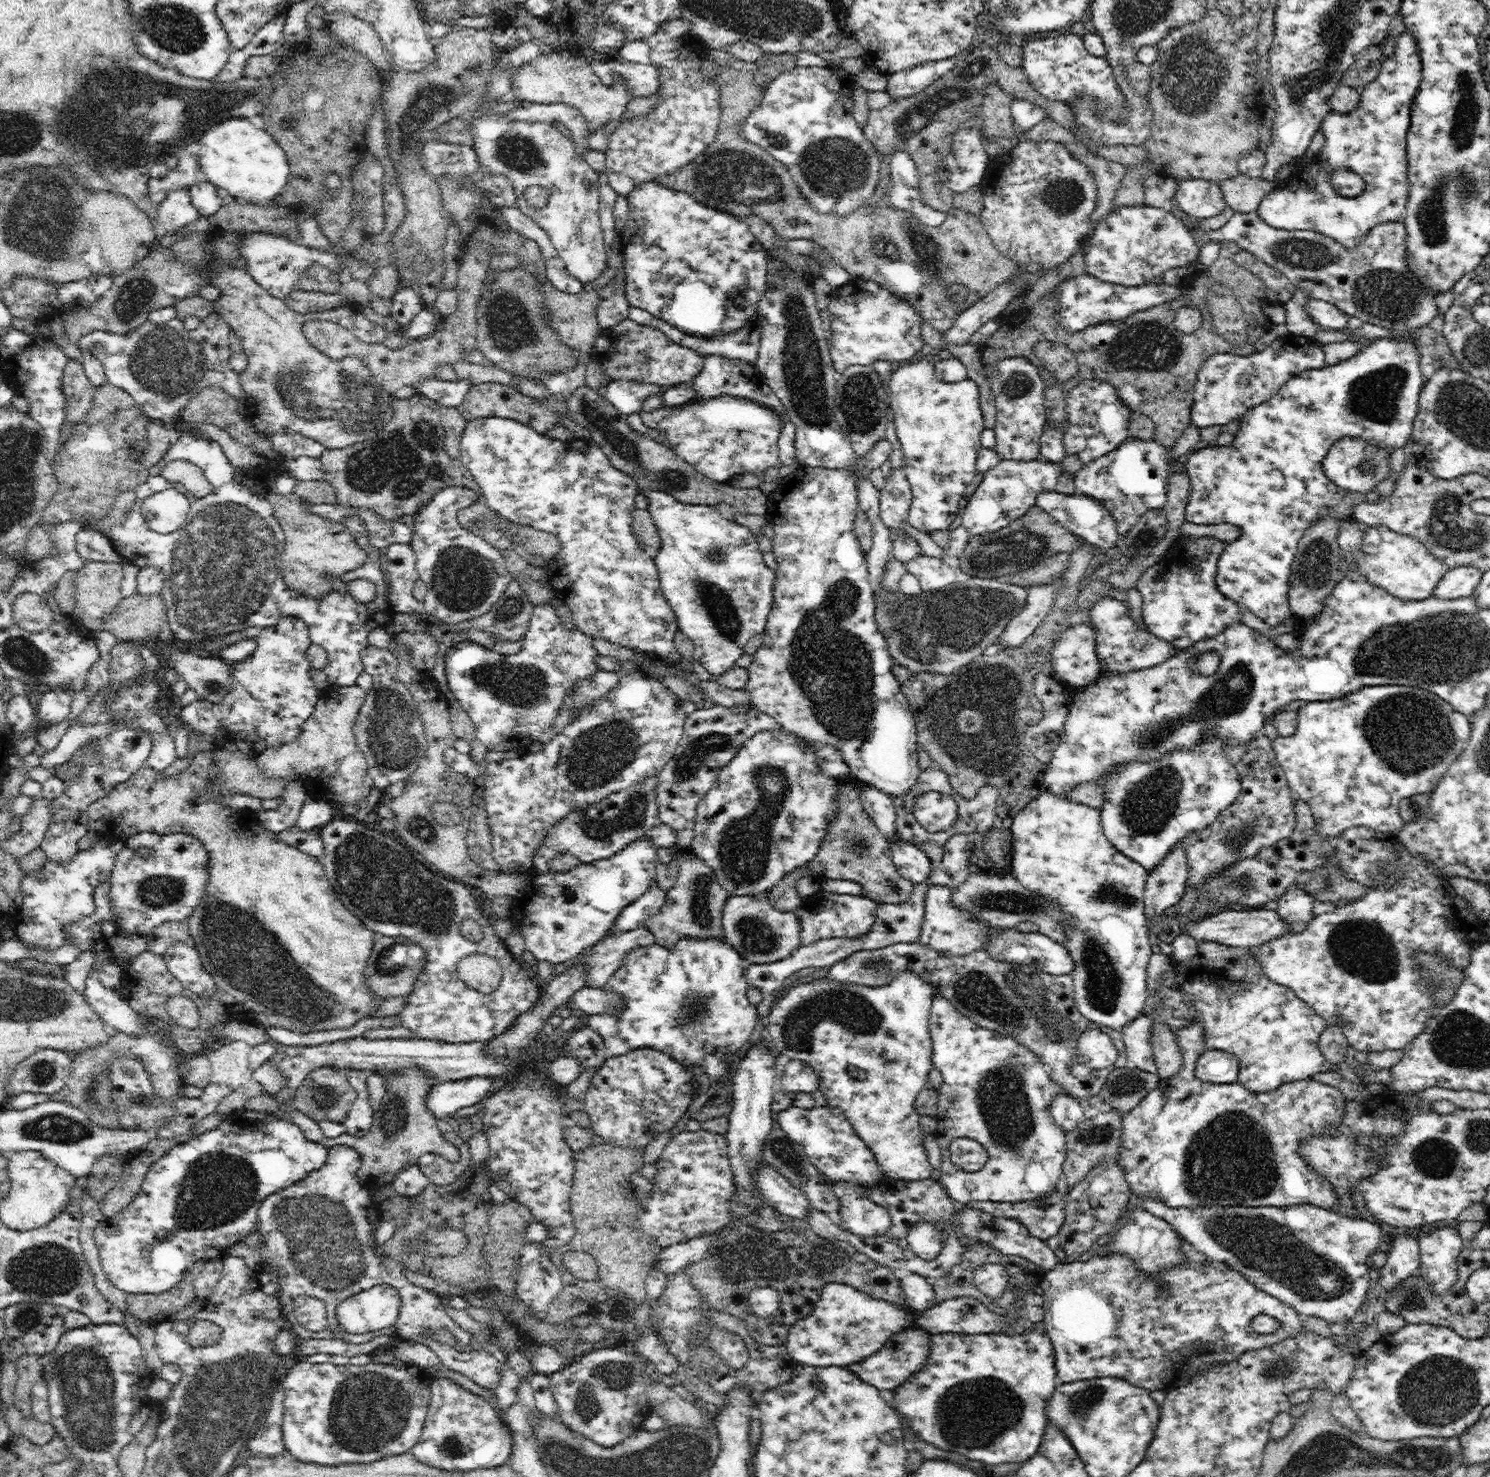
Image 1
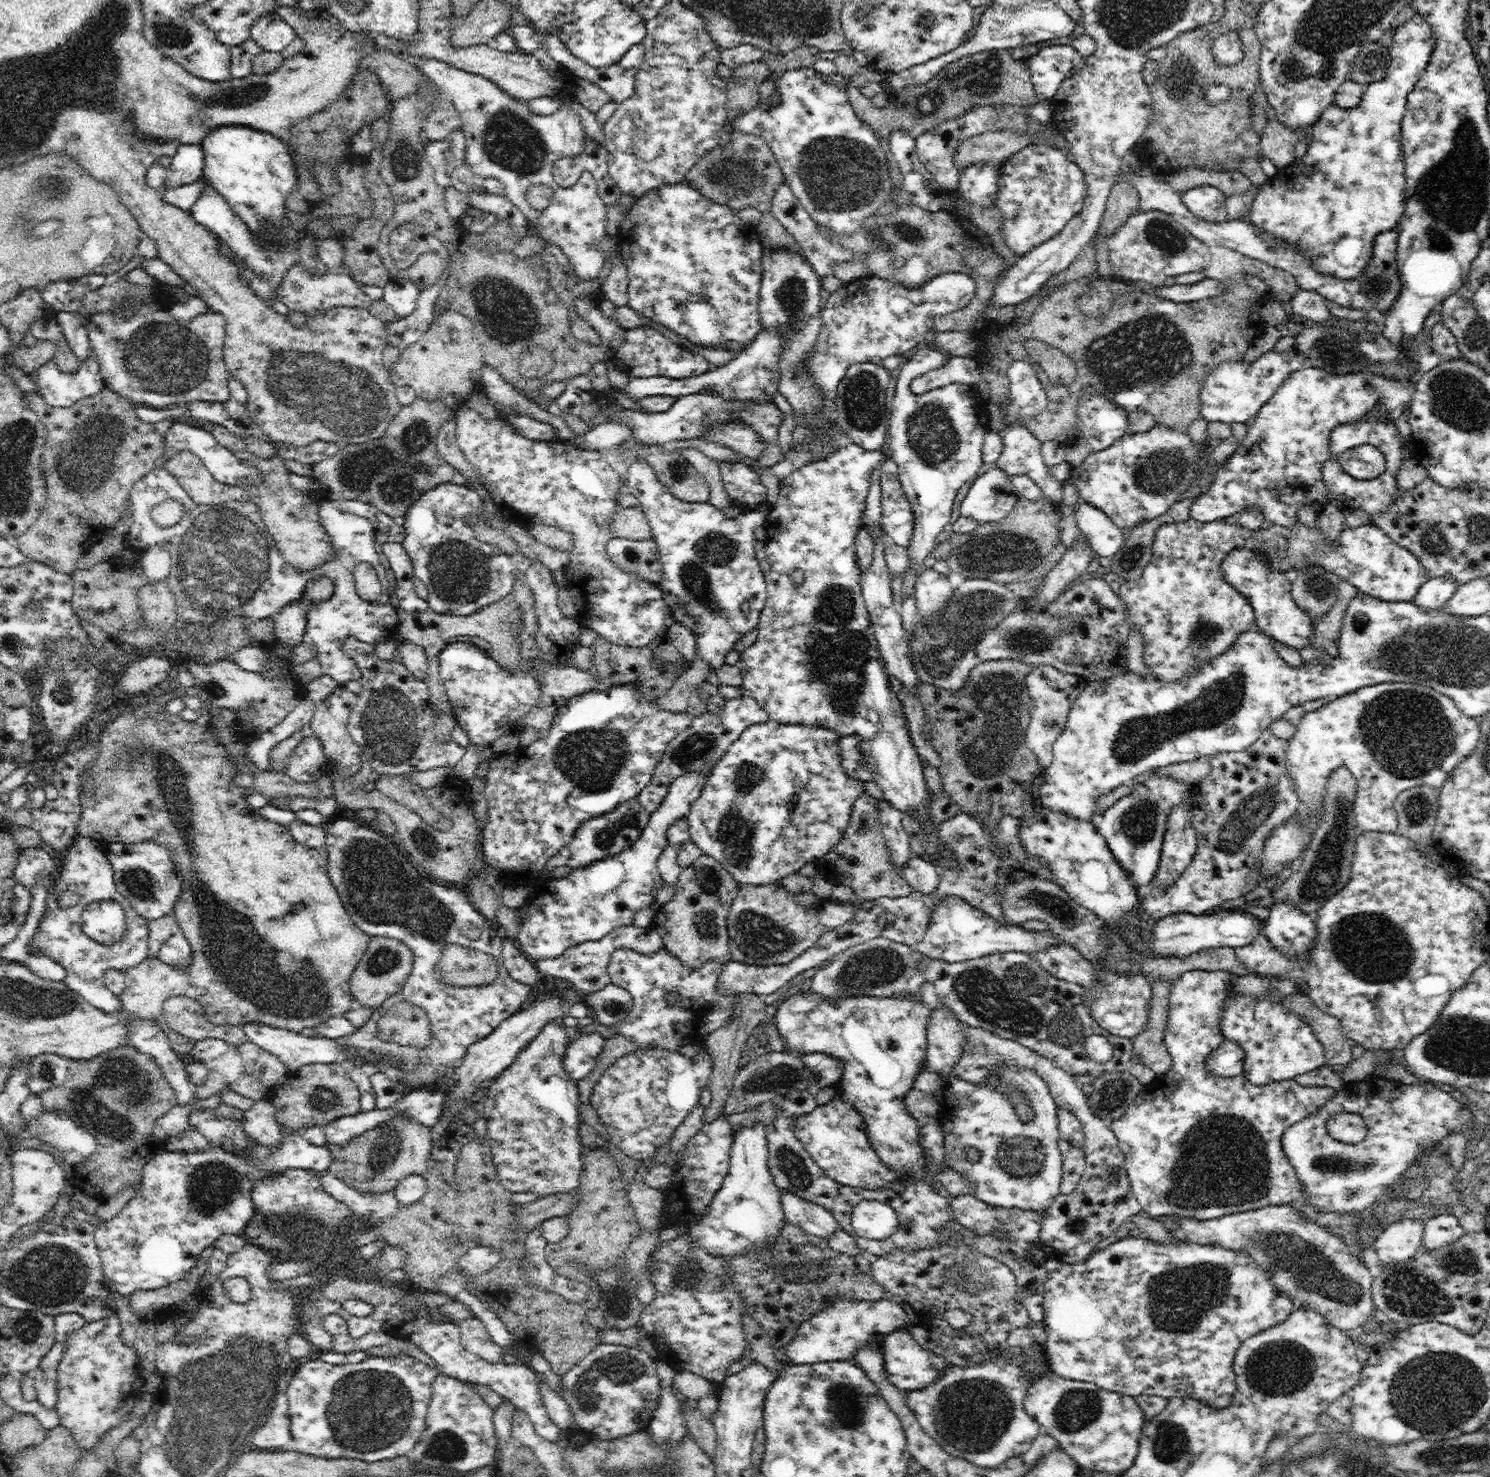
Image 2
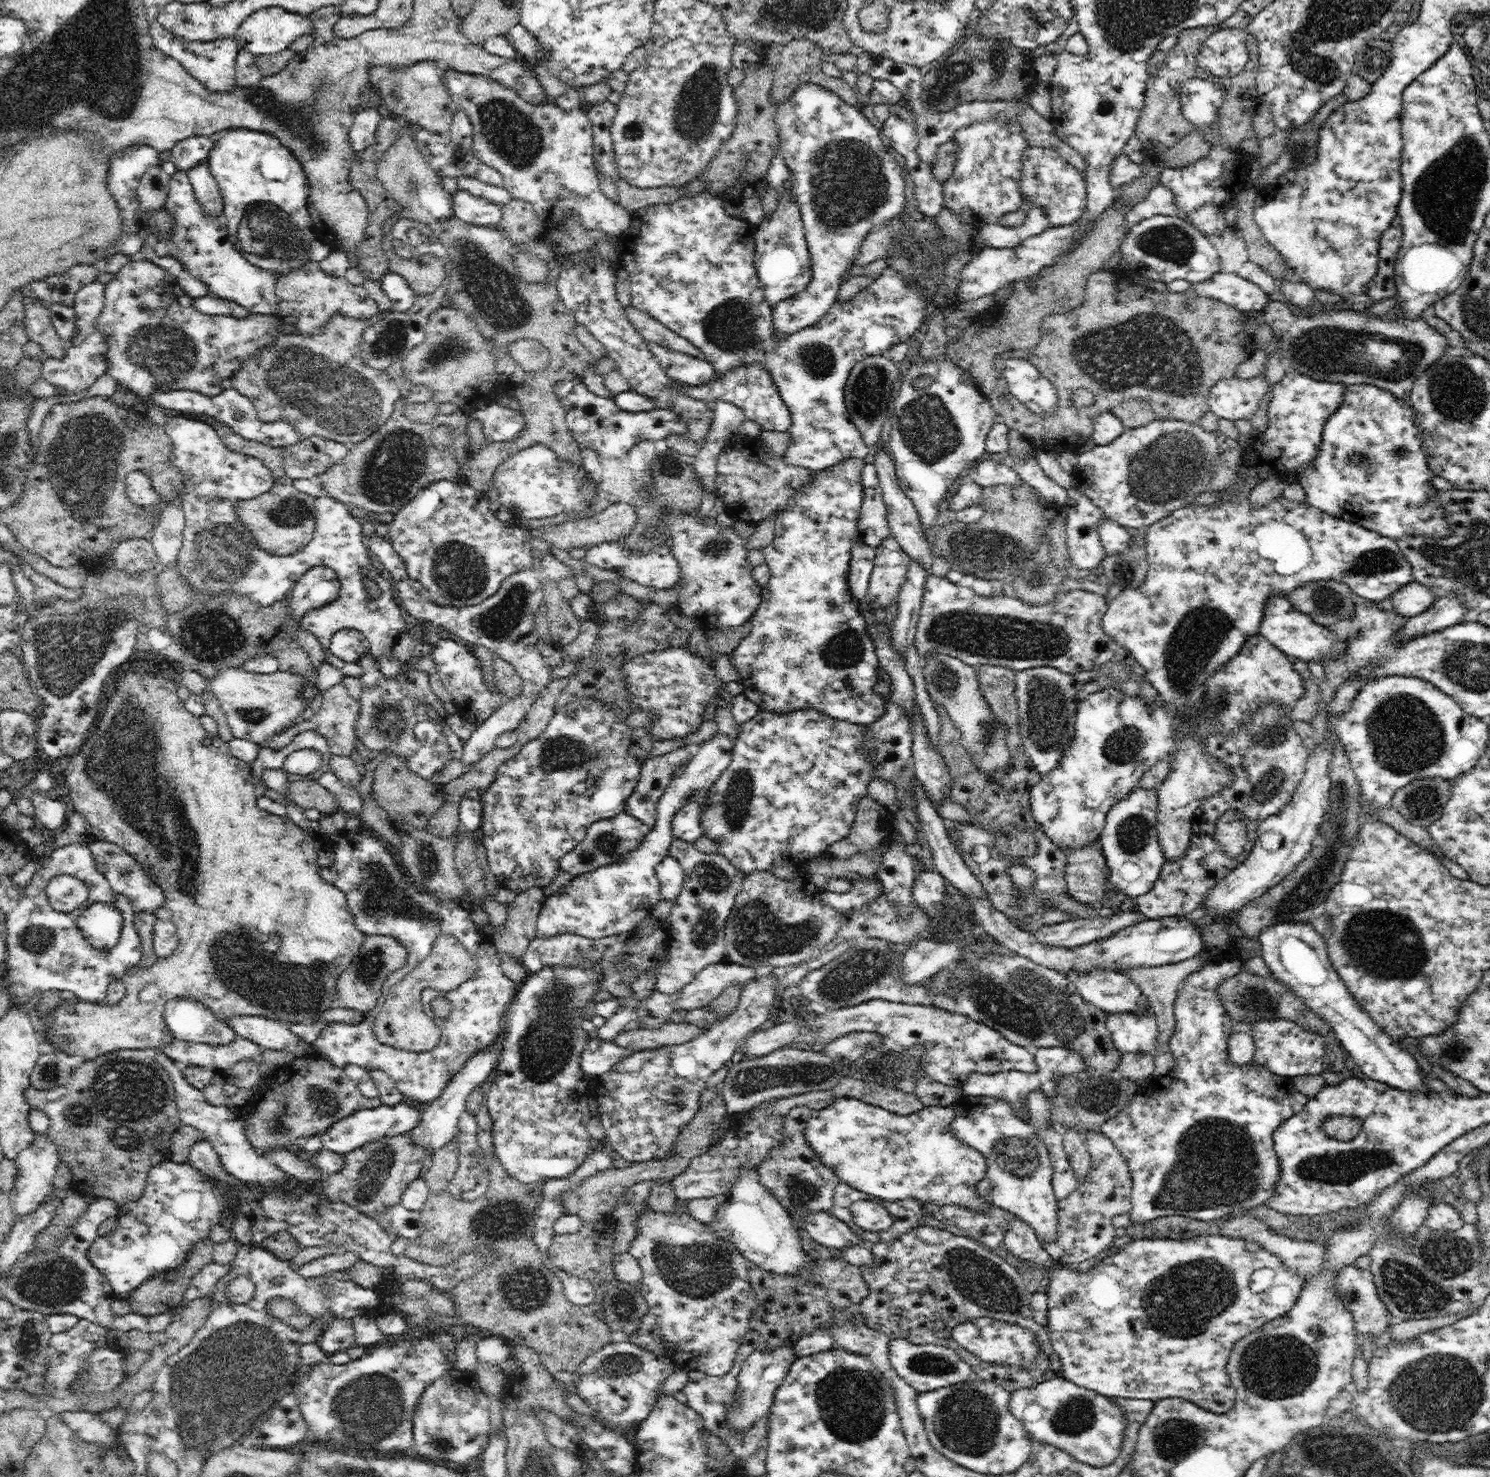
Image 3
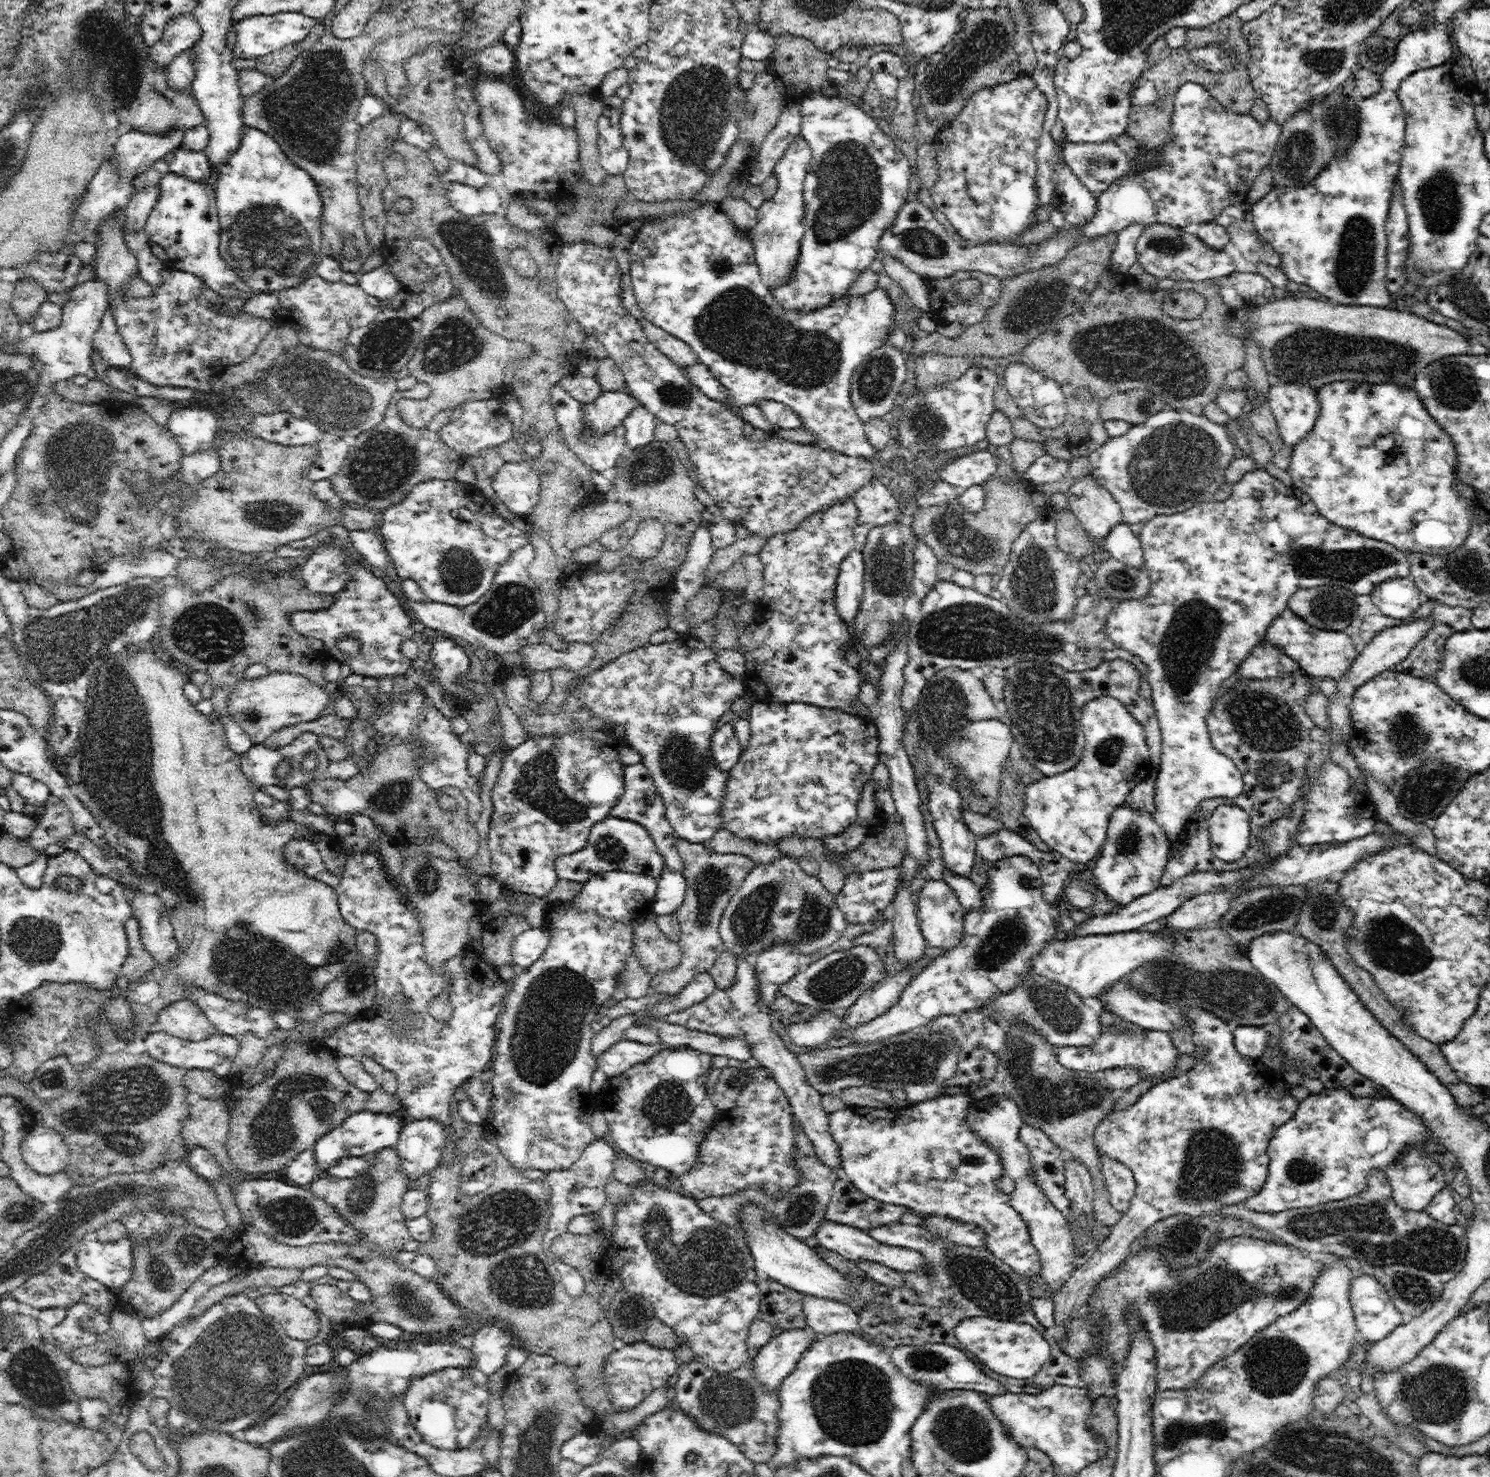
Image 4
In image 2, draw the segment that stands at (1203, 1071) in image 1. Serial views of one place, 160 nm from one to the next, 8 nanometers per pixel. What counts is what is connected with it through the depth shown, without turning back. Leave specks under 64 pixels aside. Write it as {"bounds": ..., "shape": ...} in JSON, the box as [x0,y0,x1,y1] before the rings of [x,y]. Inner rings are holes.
{"bounds":[1206,1039,1246,1077],"shape":[[[1222,1039],[1220,1046],[1206,1058],[1206,1069],[1218,1077],[1238,1077],[1243,1075],[1246,1054],[1234,1041]]]}

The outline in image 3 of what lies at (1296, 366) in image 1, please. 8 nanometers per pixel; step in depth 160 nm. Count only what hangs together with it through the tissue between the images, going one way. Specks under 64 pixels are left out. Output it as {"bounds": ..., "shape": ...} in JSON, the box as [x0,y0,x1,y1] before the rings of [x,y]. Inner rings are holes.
{"bounds":[1209,375,1268,420],"shape":[[[1232,375],[1218,381],[1209,392],[1209,410],[1219,418],[1252,420],[1258,410],[1259,401],[1268,394],[1264,375],[1251,379],[1240,379]]]}

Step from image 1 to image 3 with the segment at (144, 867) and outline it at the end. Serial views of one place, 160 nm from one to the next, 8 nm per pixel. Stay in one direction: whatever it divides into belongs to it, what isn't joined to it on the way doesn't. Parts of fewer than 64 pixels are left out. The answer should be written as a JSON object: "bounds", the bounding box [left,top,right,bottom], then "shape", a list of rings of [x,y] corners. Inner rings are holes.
{"bounds":[88,841,164,912],"shape":[[[93,841],[88,844],[94,863],[96,863],[96,869],[98,869],[106,880],[110,883],[110,886],[120,894],[123,894],[130,900],[132,908],[135,912],[154,912],[158,908],[164,905],[164,893],[162,889],[156,884],[156,881],[152,881],[146,873],[146,869],[142,867],[142,863],[138,863],[134,856],[126,853],[121,846],[108,841]]]}

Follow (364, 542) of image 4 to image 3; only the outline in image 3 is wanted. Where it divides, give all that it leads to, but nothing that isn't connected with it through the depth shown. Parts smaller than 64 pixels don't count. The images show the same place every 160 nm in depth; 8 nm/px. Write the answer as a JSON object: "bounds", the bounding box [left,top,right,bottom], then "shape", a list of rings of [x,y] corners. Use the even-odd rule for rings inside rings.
{"bounds":[365,534,574,766],"shape":[[[377,534],[367,537],[365,544],[371,556],[375,556],[390,572],[399,590],[399,599],[402,602],[403,611],[412,615],[413,619],[428,621],[437,628],[443,628],[446,632],[456,635],[475,646],[484,646],[502,660],[510,663],[515,671],[522,677],[522,692],[506,702],[497,712],[494,712],[484,723],[476,726],[470,738],[464,742],[461,761],[466,766],[478,762],[485,754],[495,747],[497,738],[504,732],[516,730],[531,710],[534,702],[542,689],[552,680],[552,667],[544,662],[544,658],[538,650],[537,643],[540,640],[534,627],[534,618],[540,612],[543,604],[545,581],[560,582],[564,577],[574,576],[573,571],[556,559],[550,551],[542,556],[533,556],[532,567],[524,571],[515,572],[506,578],[500,589],[494,596],[472,607],[440,606],[431,602],[429,595],[420,594],[412,589],[412,580],[406,571],[406,563],[398,553],[394,552],[392,543],[382,539]]]}

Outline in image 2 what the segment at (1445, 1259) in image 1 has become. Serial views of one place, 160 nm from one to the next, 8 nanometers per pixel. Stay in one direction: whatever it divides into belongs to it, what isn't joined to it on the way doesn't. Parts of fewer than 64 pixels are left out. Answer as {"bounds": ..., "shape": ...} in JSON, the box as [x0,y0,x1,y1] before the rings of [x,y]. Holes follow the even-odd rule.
{"bounds":[1423,1211,1465,1250],"shape":[[[1456,1211],[1439,1214],[1426,1219],[1424,1223],[1423,1245],[1430,1250],[1442,1248],[1465,1233]]]}

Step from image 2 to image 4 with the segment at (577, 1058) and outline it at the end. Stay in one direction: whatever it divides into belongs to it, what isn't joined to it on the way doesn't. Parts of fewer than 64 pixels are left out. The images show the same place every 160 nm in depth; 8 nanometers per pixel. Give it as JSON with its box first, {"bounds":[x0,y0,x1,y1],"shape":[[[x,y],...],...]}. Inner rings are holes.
{"bounds":[596,1039,662,1077],"shape":[[[622,1039],[614,1046],[610,1046],[608,1051],[604,1051],[602,1056],[596,1056],[597,1068],[602,1070],[606,1077],[614,1077],[623,1074],[640,1062],[648,1062],[650,1058],[654,1058],[662,1050],[662,1047],[660,1042],[658,1044],[644,1044]]]}

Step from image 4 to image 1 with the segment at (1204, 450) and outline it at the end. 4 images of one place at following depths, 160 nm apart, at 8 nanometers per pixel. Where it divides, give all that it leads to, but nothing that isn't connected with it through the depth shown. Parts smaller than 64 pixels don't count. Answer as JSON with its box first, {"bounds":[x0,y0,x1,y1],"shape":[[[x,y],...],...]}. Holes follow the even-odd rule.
{"bounds":[1073,436,1182,535],"shape":[[[1129,436],[1116,450],[1094,459],[1090,464],[1084,464],[1073,476],[1073,480],[1077,492],[1091,496],[1108,509],[1112,517],[1116,519],[1119,534],[1126,535],[1140,516],[1146,514],[1148,510],[1163,508],[1167,499],[1170,475],[1180,470],[1182,470],[1182,465],[1179,465],[1176,460],[1171,460],[1171,448],[1162,446],[1162,443],[1155,439],[1140,440]]]}

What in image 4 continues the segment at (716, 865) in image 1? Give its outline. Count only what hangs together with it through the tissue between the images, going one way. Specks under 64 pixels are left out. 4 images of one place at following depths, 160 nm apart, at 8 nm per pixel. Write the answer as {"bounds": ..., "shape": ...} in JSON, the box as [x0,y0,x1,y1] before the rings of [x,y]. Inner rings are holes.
{"bounds":[721,701,879,842],"shape":[[[755,701],[751,706],[749,746],[729,770],[722,805],[721,828],[738,838],[775,842],[788,836],[822,838],[841,834],[857,818],[857,804],[864,784],[879,762],[877,726],[870,716],[847,714],[836,708],[792,702],[779,704]]]}

